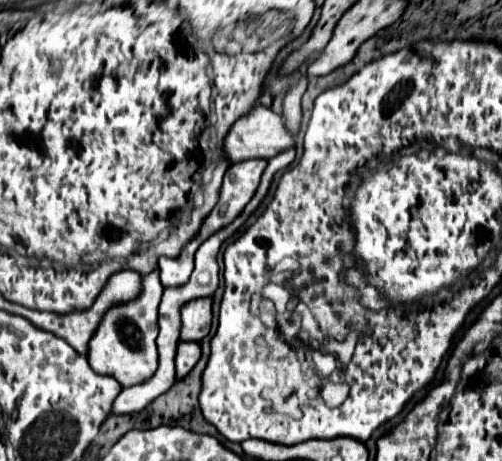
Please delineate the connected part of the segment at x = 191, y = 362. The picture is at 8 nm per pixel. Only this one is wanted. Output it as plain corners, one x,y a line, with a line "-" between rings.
179,342
177,356
175,356
175,368
177,368
177,380
183,380
191,368
197,364
201,356
201,348
197,342

